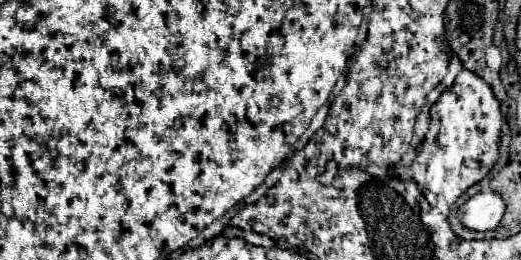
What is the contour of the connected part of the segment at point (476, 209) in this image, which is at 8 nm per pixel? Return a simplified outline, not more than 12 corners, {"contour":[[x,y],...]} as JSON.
{"contour":[[487,191],[459,207],[459,221],[473,231],[497,229],[505,203]]}

